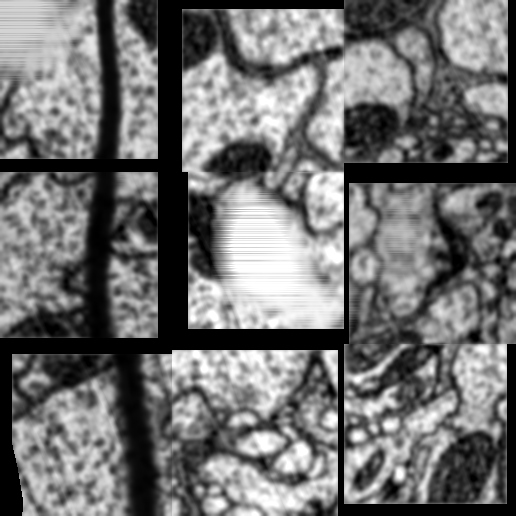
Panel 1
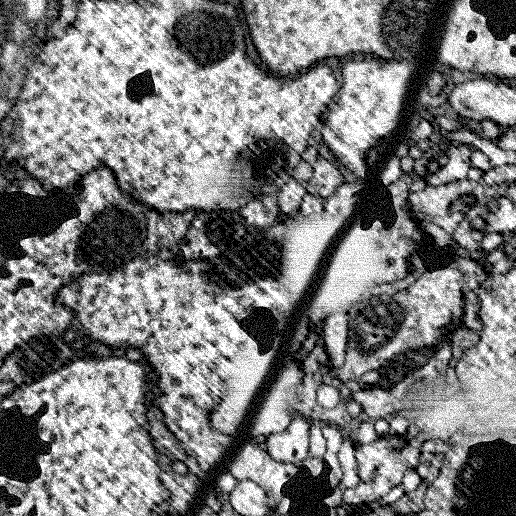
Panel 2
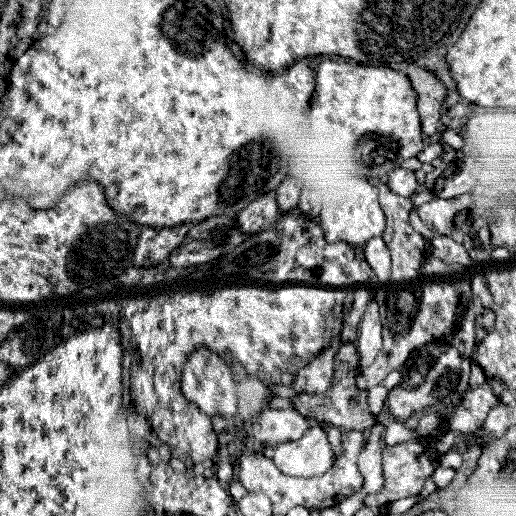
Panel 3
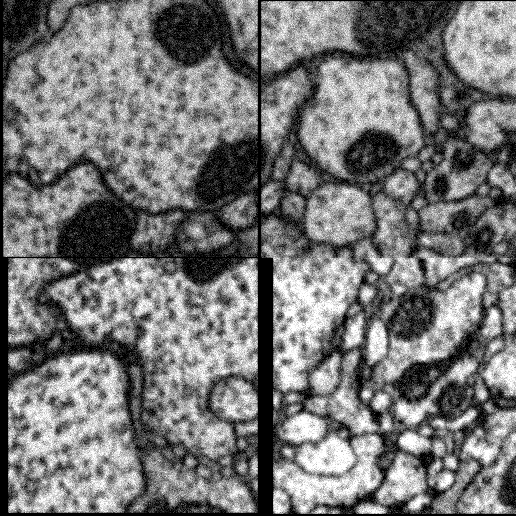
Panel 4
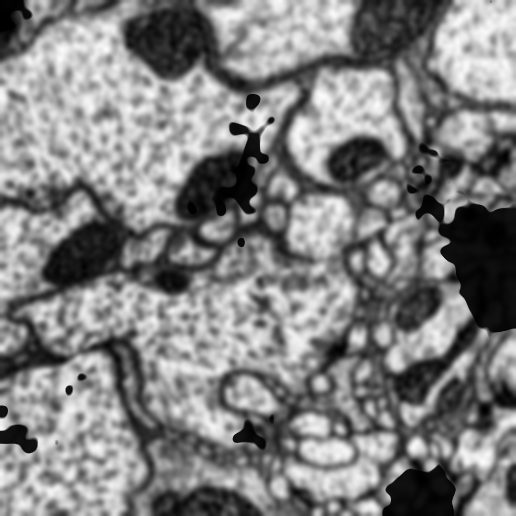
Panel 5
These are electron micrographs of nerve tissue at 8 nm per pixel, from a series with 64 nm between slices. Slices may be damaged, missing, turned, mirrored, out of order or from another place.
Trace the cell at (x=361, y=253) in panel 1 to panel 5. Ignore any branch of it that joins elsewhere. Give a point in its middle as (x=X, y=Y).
(x=379, y=261)

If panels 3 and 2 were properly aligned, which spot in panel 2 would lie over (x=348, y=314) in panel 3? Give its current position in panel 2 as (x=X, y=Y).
(x=313, y=318)

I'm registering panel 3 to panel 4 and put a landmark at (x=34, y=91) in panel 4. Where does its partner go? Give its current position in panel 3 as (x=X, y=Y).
(x=30, y=100)

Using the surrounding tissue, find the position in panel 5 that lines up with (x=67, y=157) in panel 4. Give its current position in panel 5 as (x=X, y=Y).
(x=66, y=181)

